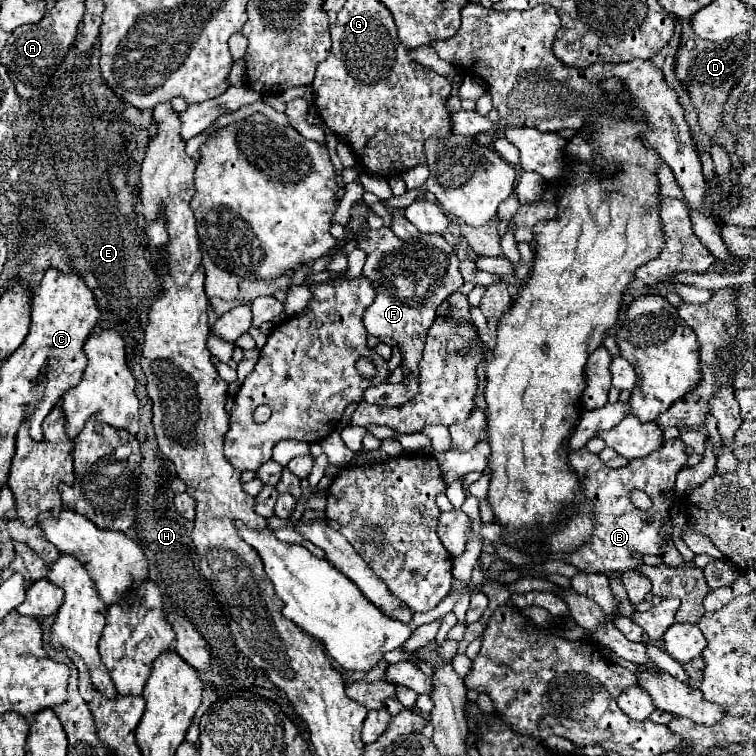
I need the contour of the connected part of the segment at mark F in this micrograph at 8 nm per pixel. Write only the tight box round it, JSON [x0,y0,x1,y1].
[357,226,463,408]

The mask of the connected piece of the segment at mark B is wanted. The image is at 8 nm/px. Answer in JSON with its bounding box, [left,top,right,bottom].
[553,436,687,572]

